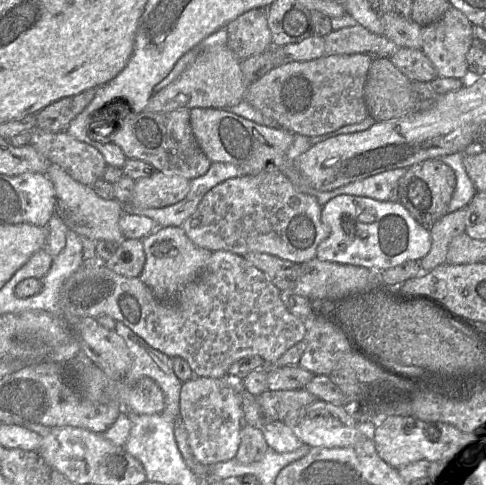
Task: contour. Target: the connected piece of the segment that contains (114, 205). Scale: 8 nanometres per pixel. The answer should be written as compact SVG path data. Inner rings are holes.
M50 163L45 175L53 183L58 214L68 227L77 233L80 238L88 238L94 241L104 240L113 244L120 244L124 237L120 226L119 218L123 214L122 204L117 200L105 200L99 197L91 186L87 186L75 181L60 166Z

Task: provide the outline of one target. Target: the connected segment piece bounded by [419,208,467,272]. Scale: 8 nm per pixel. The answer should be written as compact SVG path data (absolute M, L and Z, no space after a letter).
M467 208L446 213L430 229L432 245L430 251L419 260L423 272L446 263L450 242L465 232Z

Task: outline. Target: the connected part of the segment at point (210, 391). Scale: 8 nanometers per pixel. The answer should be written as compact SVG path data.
M193 377L182 382L180 416L187 430L189 446L196 459L207 466L233 459L244 426L242 396L226 379Z

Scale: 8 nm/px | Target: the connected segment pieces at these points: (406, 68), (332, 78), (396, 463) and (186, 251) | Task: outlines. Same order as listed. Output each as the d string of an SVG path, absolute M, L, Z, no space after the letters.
M399 47L389 59L411 82L431 82L438 77L434 65L421 49Z
M351 54L290 62L273 68L249 85L245 101L274 119L280 128L293 134L320 136L333 132L343 126L362 122L369 116L364 85L372 60L365 54Z
M388 416L376 428L373 442L379 456L393 468L402 468L422 459L442 460L458 452L463 431L443 422L426 422L413 416Z
M159 227L140 240L146 260L139 279L161 302L174 297L184 286L196 280L212 254L210 250L195 245L181 227Z

